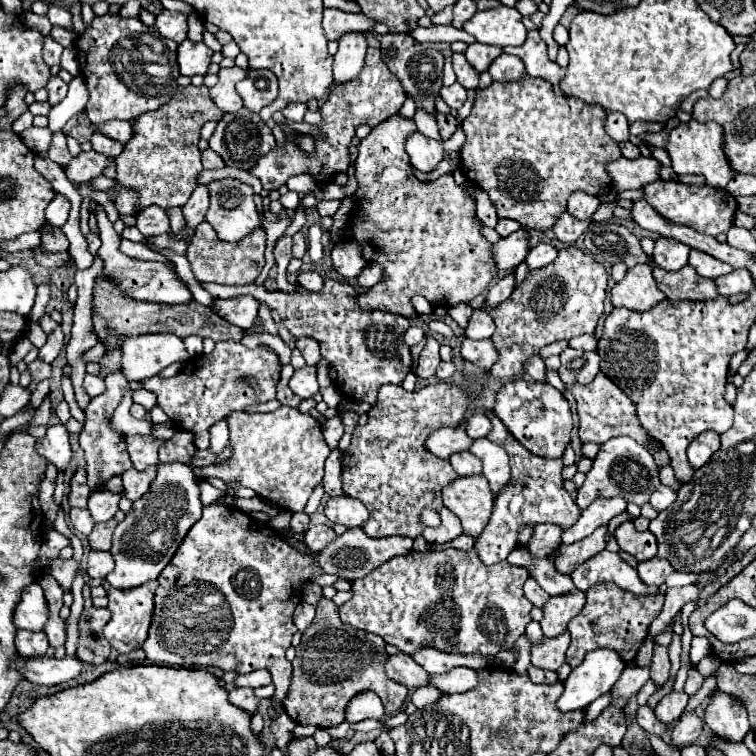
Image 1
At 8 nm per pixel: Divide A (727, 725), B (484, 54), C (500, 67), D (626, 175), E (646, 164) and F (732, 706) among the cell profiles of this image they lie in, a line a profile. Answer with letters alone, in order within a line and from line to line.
A F
B
C
D E

